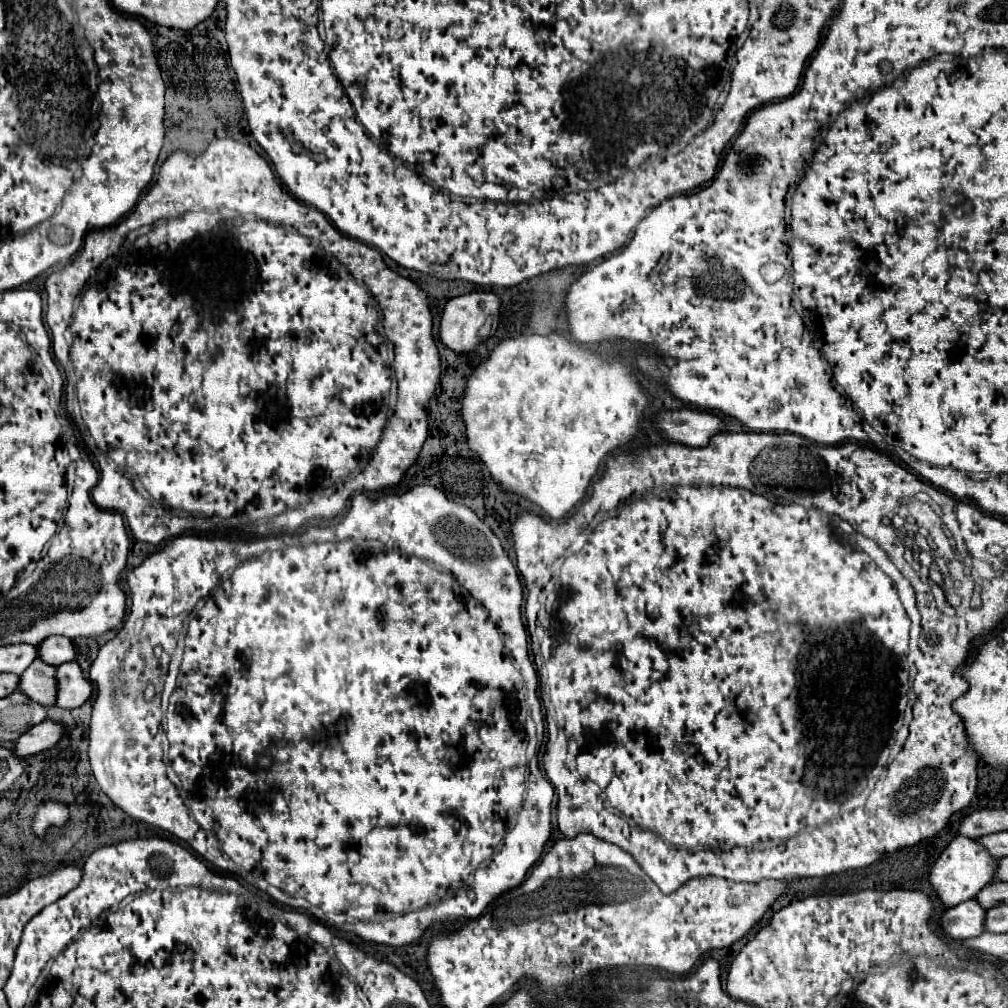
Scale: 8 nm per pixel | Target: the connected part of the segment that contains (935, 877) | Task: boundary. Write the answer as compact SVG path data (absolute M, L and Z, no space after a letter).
M958 835L938 857L936 865L932 867L930 873L930 883L936 891L936 895L942 899L942 903L946 907L954 907L962 901L974 899L980 889L984 889L986 885L990 885L996 877L996 869L998 869L998 859L994 855L990 855L990 851L980 845L976 839Z

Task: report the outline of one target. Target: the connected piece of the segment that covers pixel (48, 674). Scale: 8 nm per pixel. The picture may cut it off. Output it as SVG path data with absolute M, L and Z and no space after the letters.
M42 659L34 661L26 673L20 675L20 691L26 693L32 701L38 701L40 705L56 705L58 697L58 679L56 679L56 667L44 663Z

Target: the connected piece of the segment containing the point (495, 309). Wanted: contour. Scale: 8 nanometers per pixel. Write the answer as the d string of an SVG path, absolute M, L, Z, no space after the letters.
M472 291L460 297L454 297L446 303L444 313L442 313L442 323L440 323L440 341L448 349L456 353L468 353L472 351L480 341L486 337L494 335L500 319L500 297L492 291Z

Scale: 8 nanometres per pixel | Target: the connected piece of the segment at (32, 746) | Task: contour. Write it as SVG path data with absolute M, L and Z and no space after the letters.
M42 721L40 725L36 725L34 729L30 729L26 735L22 735L14 747L14 753L18 757L28 757L28 755L36 755L42 751L52 749L64 735L66 735L66 727L62 721Z

